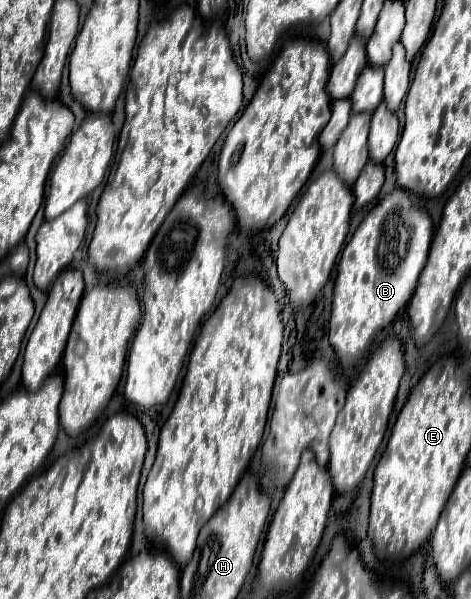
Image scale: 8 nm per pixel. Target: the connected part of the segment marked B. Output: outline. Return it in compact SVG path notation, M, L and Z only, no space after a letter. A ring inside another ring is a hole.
M396 188L386 194L360 222L342 250L334 282L330 316L330 344L344 368L364 356L374 334L384 330L410 300L418 276L426 264L432 242L432 220L426 210L414 206L410 192Z

